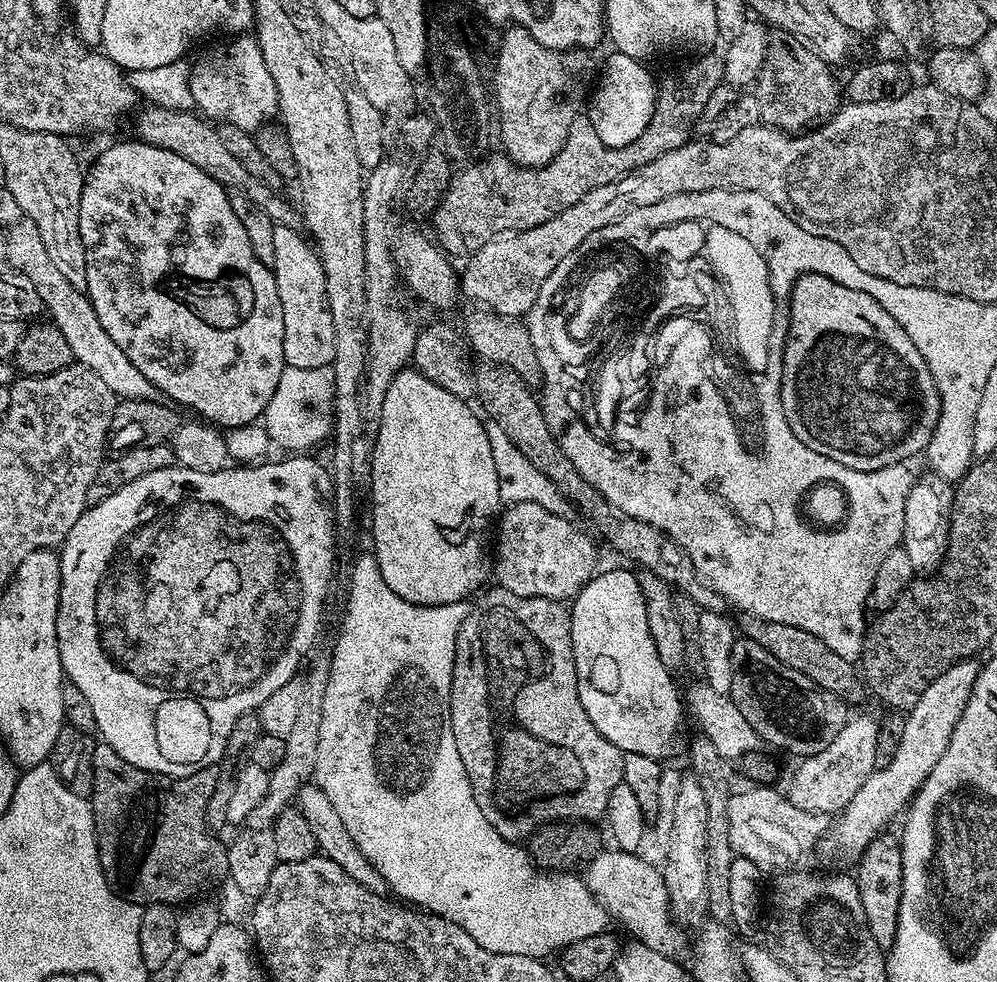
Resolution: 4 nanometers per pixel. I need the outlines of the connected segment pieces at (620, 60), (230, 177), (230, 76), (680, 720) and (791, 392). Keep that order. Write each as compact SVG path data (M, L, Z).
M615 50L610 54L601 78L599 75L597 79L587 115L598 138L611 149L618 149L636 141L650 122L658 86L647 65Z
M148 106L148 109L136 120L135 135L148 144L165 148L174 154L182 154L182 158L186 158L186 162L194 162L194 166L206 170L206 174L210 174L225 188L249 196L255 204L262 206L262 210L266 210L266 214L271 218L273 224L281 224L287 228L295 229L301 227L301 209L293 201L292 205L290 201L283 200L277 189L264 184L256 177L252 177L246 167L242 166L241 162L238 162L237 158L230 154L229 148L225 147L225 143L219 138L217 129L207 119L197 115L195 111L179 112L173 108Z
M240 34L229 40L232 41L222 45L216 56L204 56L191 65L190 94L194 94L196 108L209 121L236 126L252 134L277 115L278 90L274 90L274 78L266 70L266 58L262 58L256 39Z
M612 568L609 572L597 571L571 601L570 615L574 666L578 674L578 698L582 698L582 706L590 722L594 722L598 734L614 742L614 746L618 746L625 754L646 754L664 762L683 757L690 746L686 734L688 718L685 713L680 714L684 702L681 697L676 698L673 673L662 666L662 658L658 658L658 650L654 650L654 638L650 638L646 602L638 586L637 573L627 572L624 568Z
M805 272L803 276L799 276L792 287L792 296L788 299L788 338L784 341L780 401L786 414L786 422L790 422L790 430L794 430L794 434L798 434L798 438L806 442L810 450L818 450L818 454L826 454L826 458L834 458L834 462L842 462L842 466L850 466L863 472L911 461L911 456L916 456L919 452L921 455L932 440L940 413L940 395L936 383L922 354L918 354L918 346L910 342L910 334L906 334L906 330L902 330L902 326L898 326L898 322L894 322L894 318L890 318L890 314L882 310L882 306L878 306L878 302L874 302L868 292L842 286L817 272Z

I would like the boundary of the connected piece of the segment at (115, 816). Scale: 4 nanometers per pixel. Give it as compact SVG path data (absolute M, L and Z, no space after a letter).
M103 742L94 750L94 790L90 797L92 816L96 819L96 841L102 870L109 884L132 904L170 904L184 906L203 897L207 888L215 889L228 876L228 849L215 840L206 822L206 806L214 794L215 767L197 768L188 776L159 776L128 764L114 749Z

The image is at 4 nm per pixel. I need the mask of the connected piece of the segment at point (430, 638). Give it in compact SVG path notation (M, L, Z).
M367 555L358 557L352 564L352 577L348 580L348 605L344 608L344 622L340 626L336 645L331 645L330 648L332 673L330 682L326 686L326 698L322 698L322 727L318 733L318 758L314 783L324 791L326 798L330 798L330 802L334 802L334 810L338 810L342 818L342 826L350 830L350 838L354 838L358 850L362 850L362 854L372 863L374 870L382 874L385 885L389 889L393 888L401 896L399 897L401 901L462 926L462 930L466 930L466 934L470 934L470 938L474 938L478 946L498 954L522 954L548 958L551 952L559 953L582 938L600 936L609 927L610 917L608 911L596 901L592 891L585 886L583 879L579 875L567 876L564 872L556 872L553 876L539 872L532 865L532 860L528 857L524 846L502 838L502 834L498 834L498 830L494 830L494 826L486 822L486 814L478 810L478 802L474 802L470 778L466 774L466 766L462 766L462 757L458 755L458 742L454 742L454 730L450 726L450 682L454 674L454 650L458 630L468 616L469 605L462 600L442 606L406 602L398 598L398 594L394 594L390 586L386 586L386 578L382 578L382 570L378 570L375 555Z

